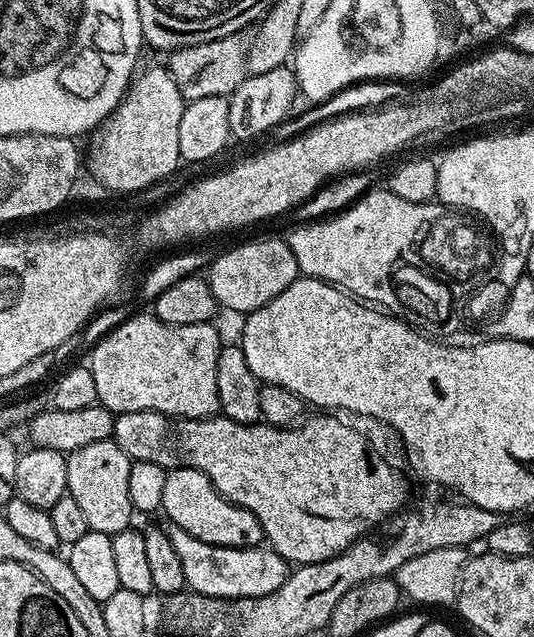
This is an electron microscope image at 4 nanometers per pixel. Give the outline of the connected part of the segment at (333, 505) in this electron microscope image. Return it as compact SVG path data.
M152 410L125 412L115 415L113 438L132 462L161 464L166 471L184 466L205 472L221 496L257 516L270 549L276 550L289 564L305 566L337 557L409 502L406 480L391 470L361 431L342 422L339 419L342 417L327 412L316 414L319 414L316 418L308 417L302 424L284 428L266 424L246 426L222 416L172 418Z

